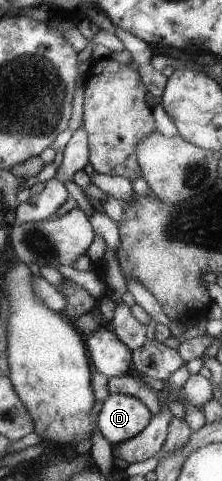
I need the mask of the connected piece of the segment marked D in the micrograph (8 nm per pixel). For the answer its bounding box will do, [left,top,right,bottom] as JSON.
[98,394,152,446]

